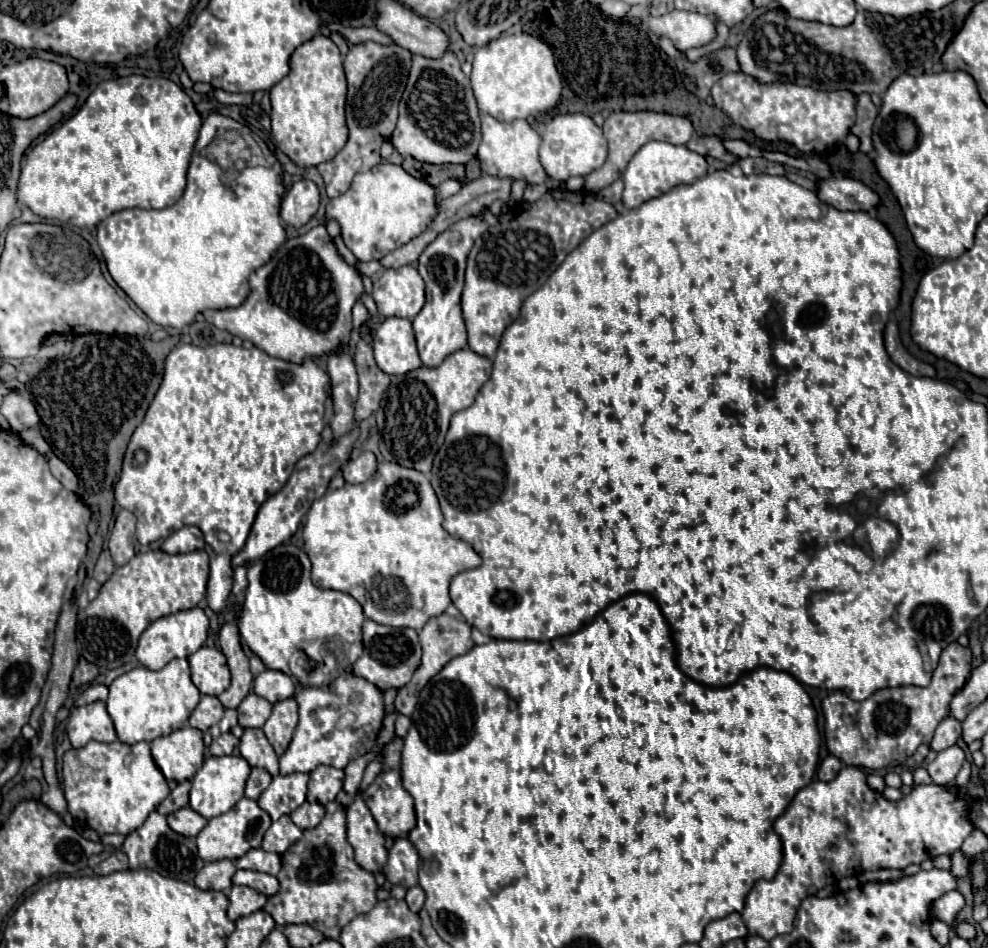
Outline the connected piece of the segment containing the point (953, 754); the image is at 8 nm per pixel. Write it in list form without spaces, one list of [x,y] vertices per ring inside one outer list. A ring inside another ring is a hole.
[[[950,746],[950,748],[942,750],[928,764],[928,772],[930,772],[934,784],[940,784],[940,786],[952,784],[960,766],[962,766],[962,762],[964,762],[964,750],[960,746]]]

